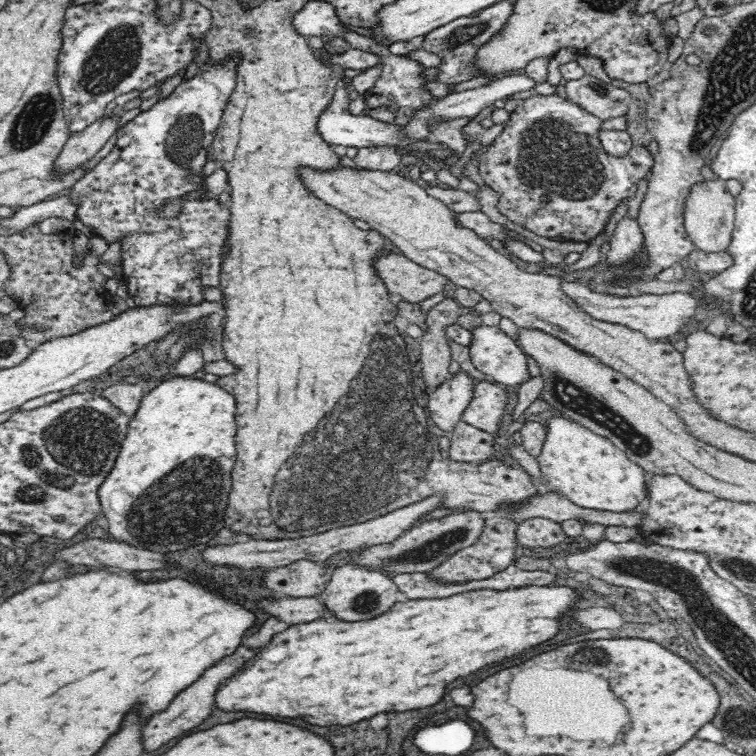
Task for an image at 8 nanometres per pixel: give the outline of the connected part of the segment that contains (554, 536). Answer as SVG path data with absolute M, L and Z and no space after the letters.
M544 517L529 518L517 524L515 537L518 543L528 549L550 548L567 538L561 523Z

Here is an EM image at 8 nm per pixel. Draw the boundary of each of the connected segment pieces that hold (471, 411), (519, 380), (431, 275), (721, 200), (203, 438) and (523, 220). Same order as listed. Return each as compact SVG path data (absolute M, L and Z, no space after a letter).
M485 379L475 384L474 398L463 412L461 420L494 434L498 432L506 408L508 408L506 390Z
M482 323L471 333L470 357L474 366L487 378L506 386L520 385L531 379L523 350L498 325Z
M390 250L373 258L373 267L389 293L400 294L402 300L420 303L444 290L448 277Z
M708 180L692 186L686 197L684 225L696 249L709 253L727 250L735 228L735 197L728 193L725 181Z
M190 376L174 377L166 379L154 387L148 394L142 397L138 410L131 417L129 427L117 454L112 470L105 476L105 481L98 487L97 495L100 499L101 514L108 521L108 532L118 542L126 542L134 548L144 548L152 552L176 552L188 546L206 544L220 528L224 528L224 510L228 504L228 490L230 490L230 472L236 462L236 448L234 448L234 436L236 436L236 400L227 390L220 388L216 383L194 379Z
M562 93L535 95L520 101L502 132L479 160L479 174L486 186L500 194L497 203L500 214L526 230L550 239L560 237L560 240L590 242L598 236L621 200L635 196L638 182L648 178L654 163L654 157L644 146L633 145L631 152L623 158L607 154L599 140L602 122L565 99Z

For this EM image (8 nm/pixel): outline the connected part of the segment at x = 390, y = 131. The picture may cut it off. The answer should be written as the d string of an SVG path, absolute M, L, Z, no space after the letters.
M342 83L336 92L334 98L330 102L330 106L320 114L320 120L316 124L316 130L324 142L328 145L352 147L356 150L362 148L395 148L400 156L412 154L413 157L421 157L423 161L444 161L446 158L454 157L456 151L452 151L450 147L436 141L433 137L425 138L425 140L412 141L407 138L401 130L401 126L392 125L388 122L381 122L371 118L370 116L355 116L350 114L349 105L351 104L350 94L346 90L345 83Z

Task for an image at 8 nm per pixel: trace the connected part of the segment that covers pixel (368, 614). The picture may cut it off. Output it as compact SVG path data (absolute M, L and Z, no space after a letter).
M347 563L333 570L328 584L325 584L325 589L318 597L328 610L334 612L336 618L346 620L346 622L356 622L356 620L376 618L376 616L388 612L398 602L396 600L398 591L398 586L394 584L388 574L357 566L356 563Z

